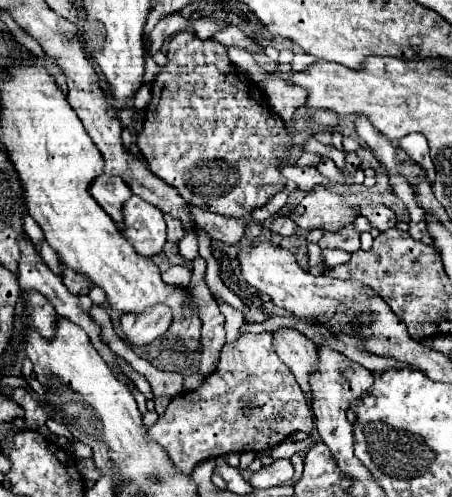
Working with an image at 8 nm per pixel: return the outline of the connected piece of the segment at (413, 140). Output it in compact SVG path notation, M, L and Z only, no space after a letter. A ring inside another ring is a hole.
M409 134L405 138L399 140L399 146L419 164L427 170L427 178L429 182L433 182L435 178L435 168L433 168L433 162L431 162L431 156L429 156L429 146L427 146L427 140L421 136L421 134Z

